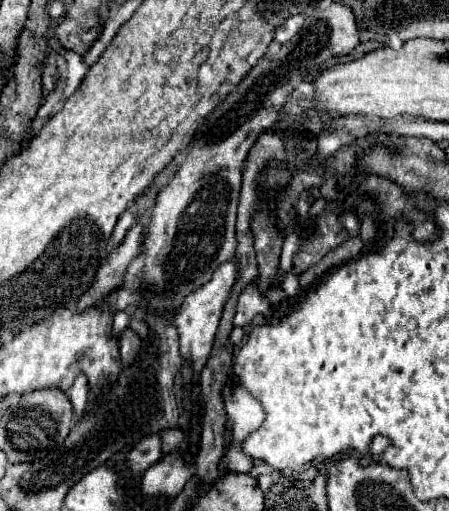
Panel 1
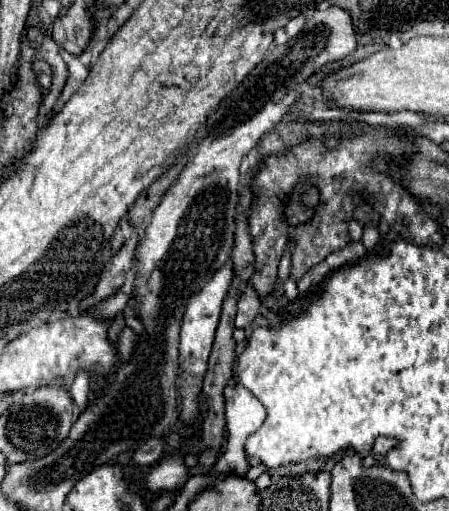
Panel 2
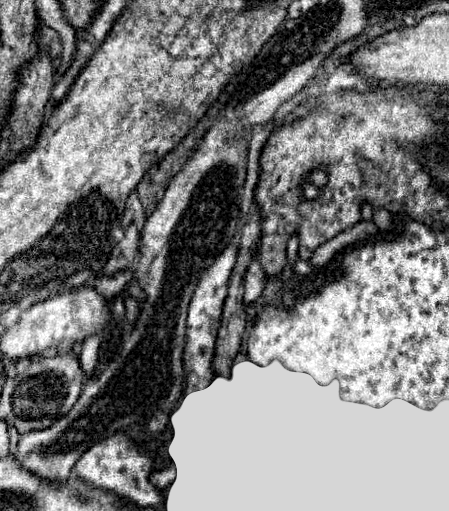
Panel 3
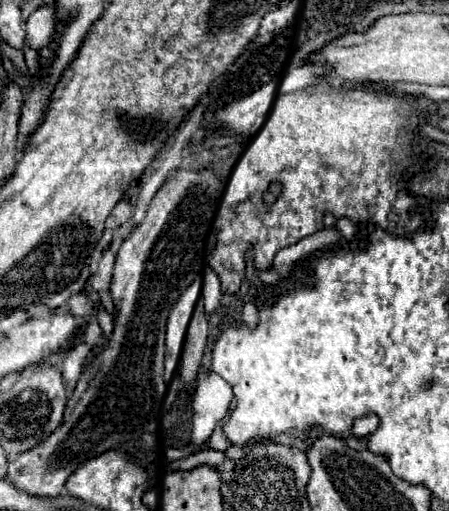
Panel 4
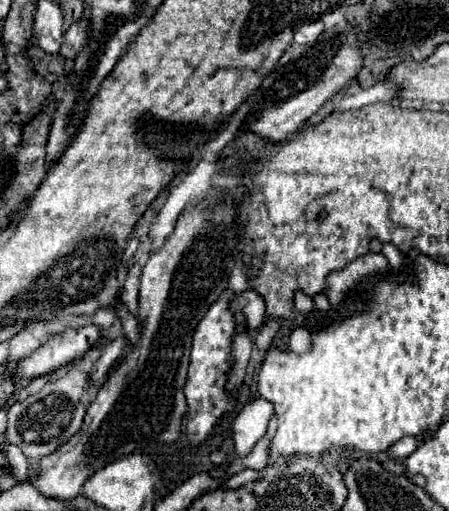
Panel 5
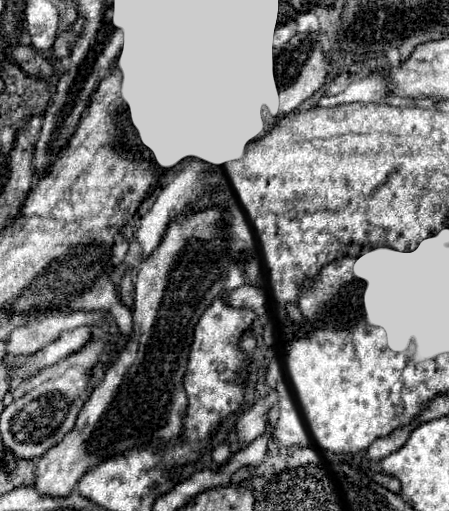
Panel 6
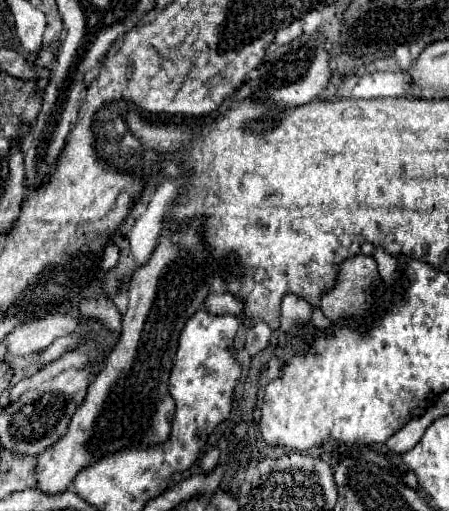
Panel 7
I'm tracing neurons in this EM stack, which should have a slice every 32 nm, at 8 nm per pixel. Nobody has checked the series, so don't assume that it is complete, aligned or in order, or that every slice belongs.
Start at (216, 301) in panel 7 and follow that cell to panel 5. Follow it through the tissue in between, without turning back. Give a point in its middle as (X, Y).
(249, 302)

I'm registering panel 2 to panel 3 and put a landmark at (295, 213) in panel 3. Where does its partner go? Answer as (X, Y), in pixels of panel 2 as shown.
(285, 239)

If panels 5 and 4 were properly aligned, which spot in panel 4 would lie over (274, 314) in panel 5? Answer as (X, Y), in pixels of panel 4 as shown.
(228, 295)

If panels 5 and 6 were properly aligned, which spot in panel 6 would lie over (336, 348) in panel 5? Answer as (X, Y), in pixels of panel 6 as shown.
(305, 353)

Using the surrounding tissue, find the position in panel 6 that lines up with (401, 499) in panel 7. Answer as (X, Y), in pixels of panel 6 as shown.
(383, 506)

